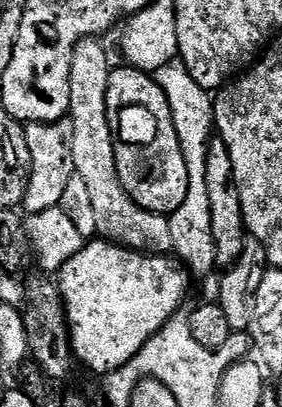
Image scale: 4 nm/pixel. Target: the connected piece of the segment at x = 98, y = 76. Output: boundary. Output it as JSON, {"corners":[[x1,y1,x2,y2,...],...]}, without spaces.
{"corners":[[97,38,81,40,71,58,67,116,73,122,73,166,91,194,98,237,108,240,110,244,120,244,122,248,132,248,135,252,150,256,169,254,173,252,169,217,143,210,143,206,134,202,119,182,113,135,107,122,111,63,109,52,101,43]]}

